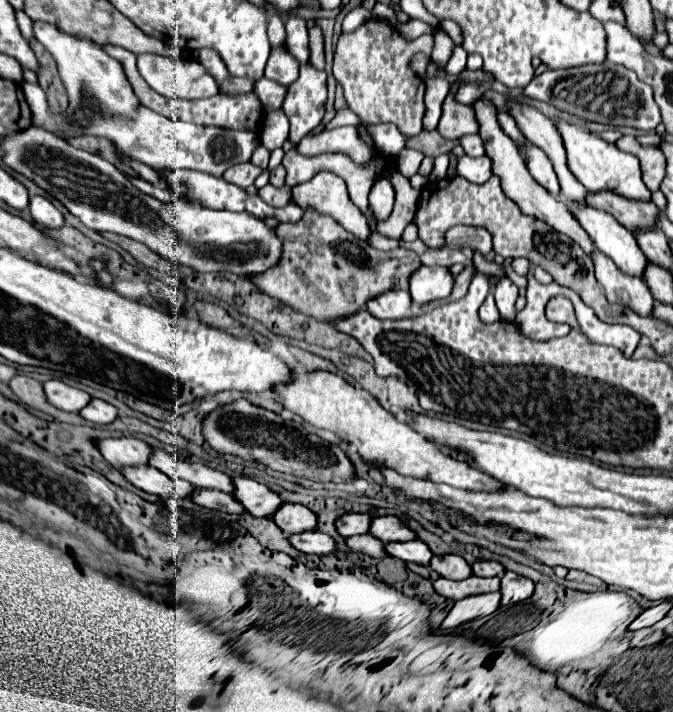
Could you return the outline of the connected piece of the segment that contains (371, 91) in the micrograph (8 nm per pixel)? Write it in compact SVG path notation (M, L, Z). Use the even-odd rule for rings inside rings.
M368 20L350 34L342 32L334 50L332 74L344 90L348 108L364 122L392 122L406 136L420 134L424 116L424 82L410 70L408 62L416 52L432 52L432 46L432 34L408 42L398 30L380 20Z

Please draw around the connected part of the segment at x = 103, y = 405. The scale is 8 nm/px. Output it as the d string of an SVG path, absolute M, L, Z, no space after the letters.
M94 398L80 414L88 422L94 422L94 424L112 424L116 420L116 416L118 416L118 410L112 404Z

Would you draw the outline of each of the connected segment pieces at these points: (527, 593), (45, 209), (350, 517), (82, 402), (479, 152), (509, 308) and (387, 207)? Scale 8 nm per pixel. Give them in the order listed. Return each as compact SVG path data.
M504 572L500 592L502 592L502 606L510 606L510 604L516 604L516 602L530 598L534 592L534 582L520 576L520 574Z
M34 196L30 200L30 212L32 212L36 222L40 222L40 224L44 224L48 228L60 228L60 226L64 226L62 212L50 200L46 200L42 196Z
M342 514L336 522L334 522L336 530L340 536L348 538L352 534L366 534L368 526L370 526L370 516L368 514Z
M60 380L44 382L44 392L48 394L48 402L64 412L80 412L92 398L84 390L72 388Z
M476 134L460 138L460 146L464 148L464 152L468 156L484 156L484 146L482 146L480 138L476 138Z
M502 280L502 284L496 284L494 288L494 298L496 306L500 310L502 320L514 320L516 318L516 298L518 298L518 288L510 280Z
M378 178L372 186L370 192L370 208L376 214L378 220L388 218L388 214L392 212L392 204L394 204L394 192L390 188L392 184L386 178Z

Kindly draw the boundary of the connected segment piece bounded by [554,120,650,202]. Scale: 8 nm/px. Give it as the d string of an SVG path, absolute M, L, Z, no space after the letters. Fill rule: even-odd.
M556 120L554 124L556 124L556 128L562 136L564 148L566 148L568 170L574 174L574 178L586 190L590 190L590 192L614 190L616 194L626 196L626 198L636 198L636 200L642 200L642 202L650 200L650 190L642 182L640 164L638 164L638 158L634 154L622 152L614 144L604 142L600 136L596 136L594 132L590 132L584 126L574 126L574 124L568 124L564 120Z

